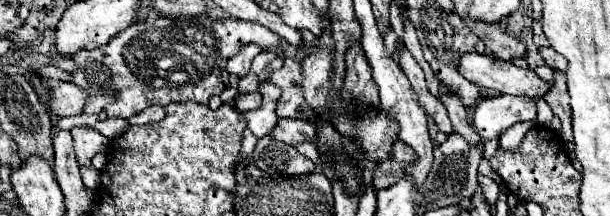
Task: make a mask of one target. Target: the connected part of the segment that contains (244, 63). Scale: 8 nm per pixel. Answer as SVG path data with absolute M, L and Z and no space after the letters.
M246 45L244 49L240 49L240 53L236 53L234 57L228 59L228 63L226 63L228 73L236 73L236 75L244 77L244 75L248 73L248 69L250 69L252 59L254 59L258 53L262 53L262 51L264 51L264 49L258 49L258 45Z

